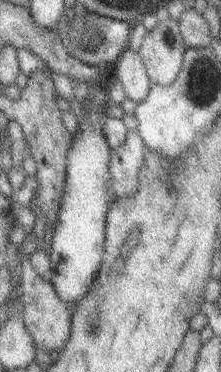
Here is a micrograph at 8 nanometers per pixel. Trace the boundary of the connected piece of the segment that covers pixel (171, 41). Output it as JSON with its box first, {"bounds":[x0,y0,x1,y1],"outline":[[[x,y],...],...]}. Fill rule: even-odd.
{"bounds":[137,17,186,84],"outline":[[[168,17],[156,21],[137,51],[150,84],[170,84],[178,74],[186,48],[175,20]]]}

